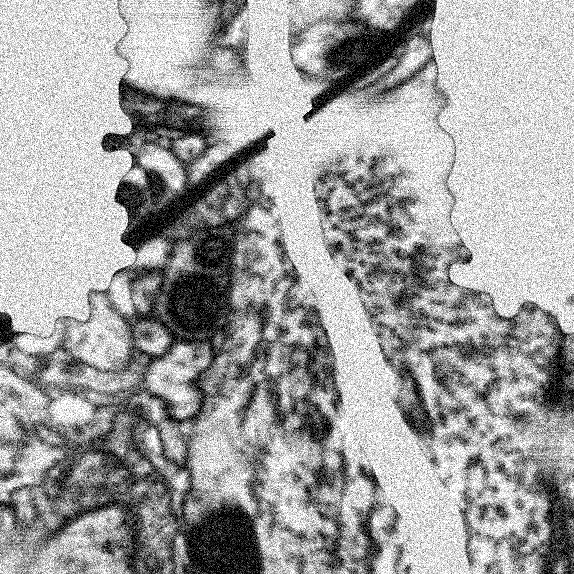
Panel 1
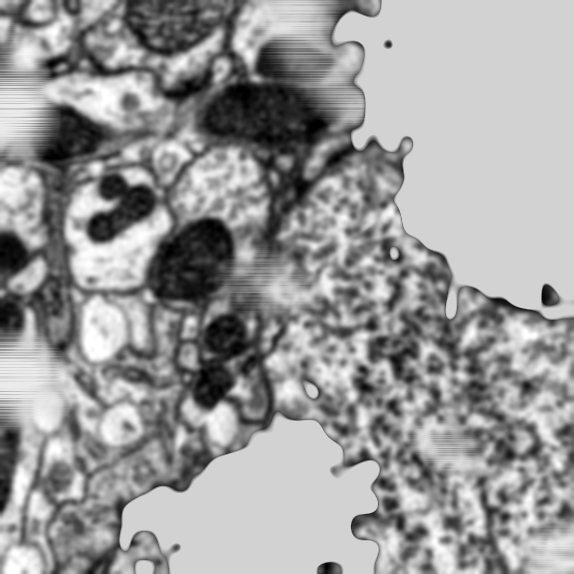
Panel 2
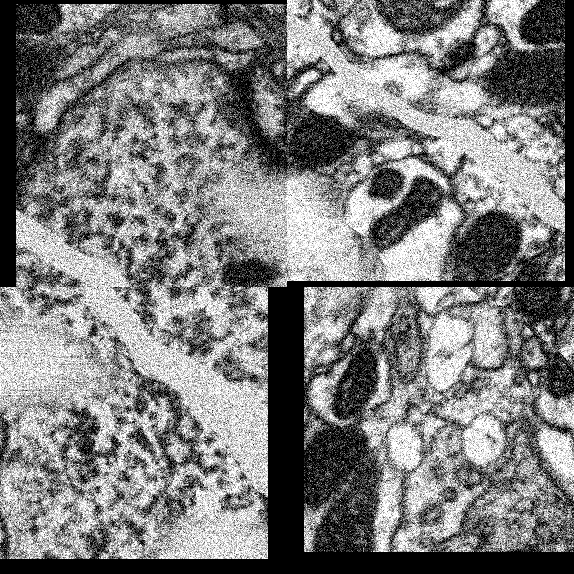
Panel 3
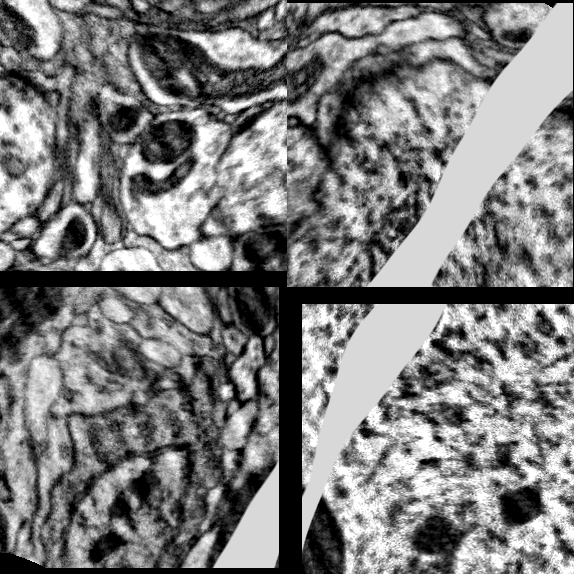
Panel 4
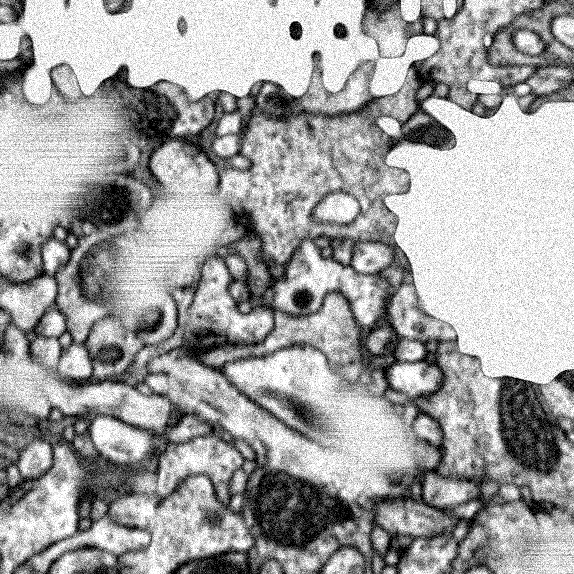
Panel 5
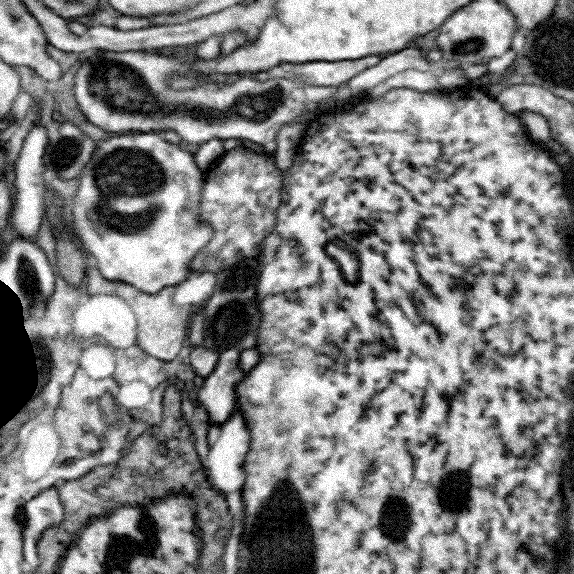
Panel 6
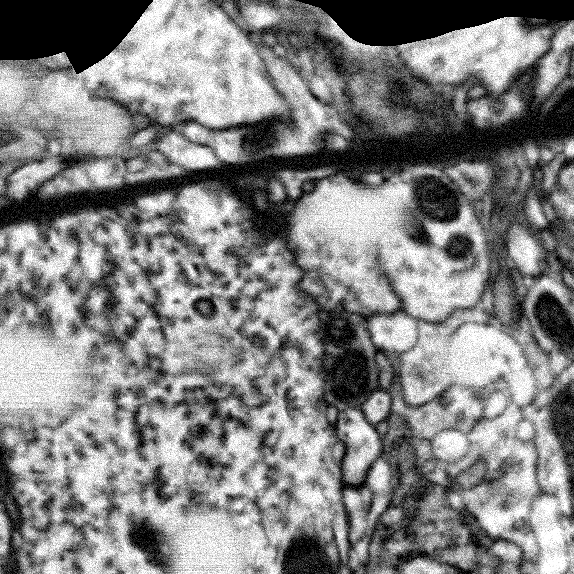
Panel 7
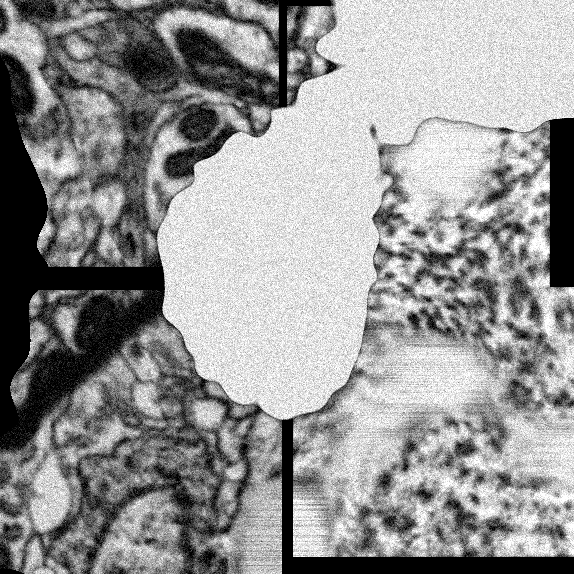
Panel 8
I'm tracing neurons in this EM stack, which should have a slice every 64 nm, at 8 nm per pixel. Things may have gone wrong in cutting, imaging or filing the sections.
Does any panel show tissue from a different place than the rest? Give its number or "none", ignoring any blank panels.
5

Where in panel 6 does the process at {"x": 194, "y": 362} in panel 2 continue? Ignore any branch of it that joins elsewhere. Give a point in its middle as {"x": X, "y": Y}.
{"x": 203, "y": 361}

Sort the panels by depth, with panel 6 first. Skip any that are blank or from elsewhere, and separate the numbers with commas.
6, 4, 7, 1, 8, 3, 2

